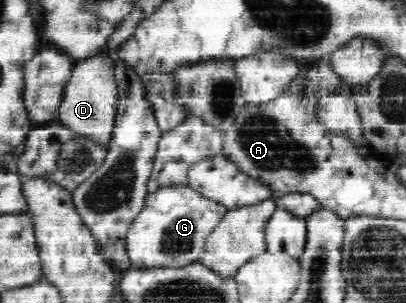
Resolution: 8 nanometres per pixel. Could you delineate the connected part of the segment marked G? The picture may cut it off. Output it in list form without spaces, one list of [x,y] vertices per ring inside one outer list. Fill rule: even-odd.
[[[163,186],[148,193],[142,211],[134,218],[126,234],[126,253],[131,267],[178,268],[198,262],[204,253],[207,237],[228,210],[221,202],[202,197],[189,186]]]

